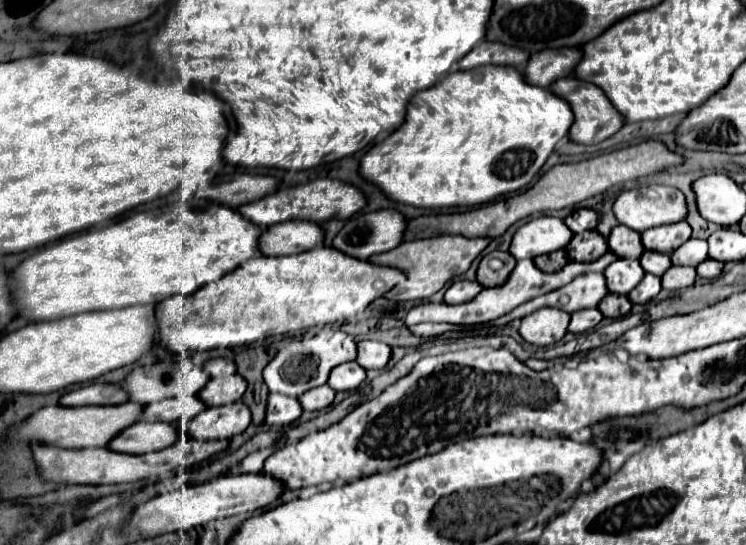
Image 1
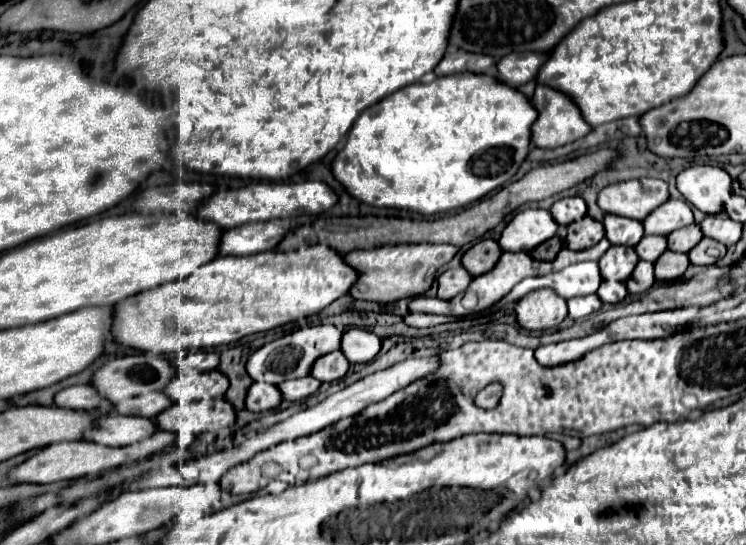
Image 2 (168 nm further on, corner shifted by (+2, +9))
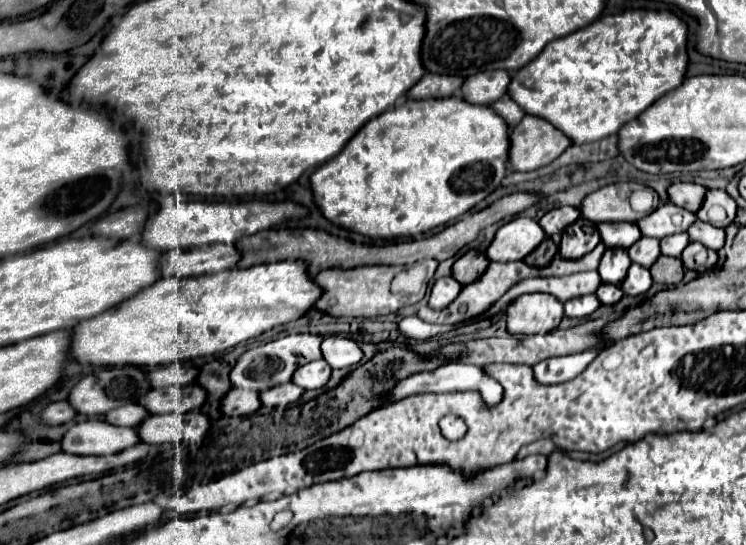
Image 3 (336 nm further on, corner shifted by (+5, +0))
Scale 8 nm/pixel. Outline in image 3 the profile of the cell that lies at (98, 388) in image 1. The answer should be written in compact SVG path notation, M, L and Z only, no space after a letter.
M57 401L49 403L41 413L39 413L39 423L43 425L63 425L71 419L75 419L75 409L69 405L69 401Z

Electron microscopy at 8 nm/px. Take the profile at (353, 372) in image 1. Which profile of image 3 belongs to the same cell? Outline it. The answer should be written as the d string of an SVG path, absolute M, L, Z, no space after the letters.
M319 359L299 367L293 373L291 381L303 389L319 389L329 381L329 375L331 375L331 367L323 359Z

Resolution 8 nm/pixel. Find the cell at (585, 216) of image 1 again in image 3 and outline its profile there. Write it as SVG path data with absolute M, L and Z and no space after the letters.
M557 207L557 209L547 211L547 213L541 217L539 225L541 225L541 229L545 231L545 235L551 237L551 235L561 233L567 225L575 223L577 217L579 217L579 209L575 209L575 207Z

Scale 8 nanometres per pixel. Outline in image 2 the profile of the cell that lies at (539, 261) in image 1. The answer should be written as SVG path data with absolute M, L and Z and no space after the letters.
M554 236L554 238L542 242L540 246L536 246L534 250L530 250L530 256L536 258L536 260L546 260L546 262L550 262L550 260L556 258L556 254L558 254L560 250L562 250L562 240L560 240L558 236Z

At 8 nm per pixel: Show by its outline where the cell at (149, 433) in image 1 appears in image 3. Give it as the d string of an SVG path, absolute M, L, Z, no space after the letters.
M89 419L69 427L61 439L61 449L71 455L113 455L139 443L135 429L109 425L107 421Z

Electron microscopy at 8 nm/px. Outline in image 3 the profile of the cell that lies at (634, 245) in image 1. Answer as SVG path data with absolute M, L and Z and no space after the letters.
M599 223L597 229L607 247L629 249L641 237L637 223Z

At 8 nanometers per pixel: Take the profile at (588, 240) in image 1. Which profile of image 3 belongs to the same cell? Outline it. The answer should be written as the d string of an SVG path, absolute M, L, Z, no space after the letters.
M573 223L569 225L563 235L561 235L561 243L559 243L559 257L563 259L579 259L585 253L589 253L591 249L595 249L595 245L599 243L599 233L597 229L587 231L583 227L583 223Z

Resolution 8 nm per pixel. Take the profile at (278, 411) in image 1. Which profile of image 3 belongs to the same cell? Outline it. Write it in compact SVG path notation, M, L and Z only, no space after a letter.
M233 387L223 395L223 401L219 403L219 409L223 415L229 417L241 417L241 415L251 415L259 409L259 395Z

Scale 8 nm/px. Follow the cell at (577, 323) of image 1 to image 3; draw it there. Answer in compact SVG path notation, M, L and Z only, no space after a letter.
M581 295L581 297L569 299L565 303L565 315L567 317L587 317L599 307L601 307L601 303L595 295Z

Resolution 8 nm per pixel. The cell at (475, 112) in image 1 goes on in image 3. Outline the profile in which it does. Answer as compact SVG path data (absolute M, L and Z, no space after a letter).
M461 97L409 99L363 125L343 153L311 173L309 185L317 209L333 225L369 239L409 237L457 219L493 193L507 173L507 149L507 123L489 107L471 105Z

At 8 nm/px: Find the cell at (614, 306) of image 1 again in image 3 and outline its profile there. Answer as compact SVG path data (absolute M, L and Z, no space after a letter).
M601 283L595 293L603 305L615 305L623 297L623 291L619 289L619 285L609 285L609 283Z

